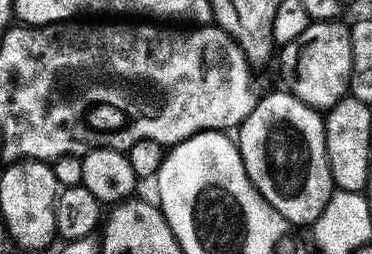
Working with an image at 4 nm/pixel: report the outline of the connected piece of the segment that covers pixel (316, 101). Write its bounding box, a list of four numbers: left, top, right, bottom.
[280,20,352,112]

